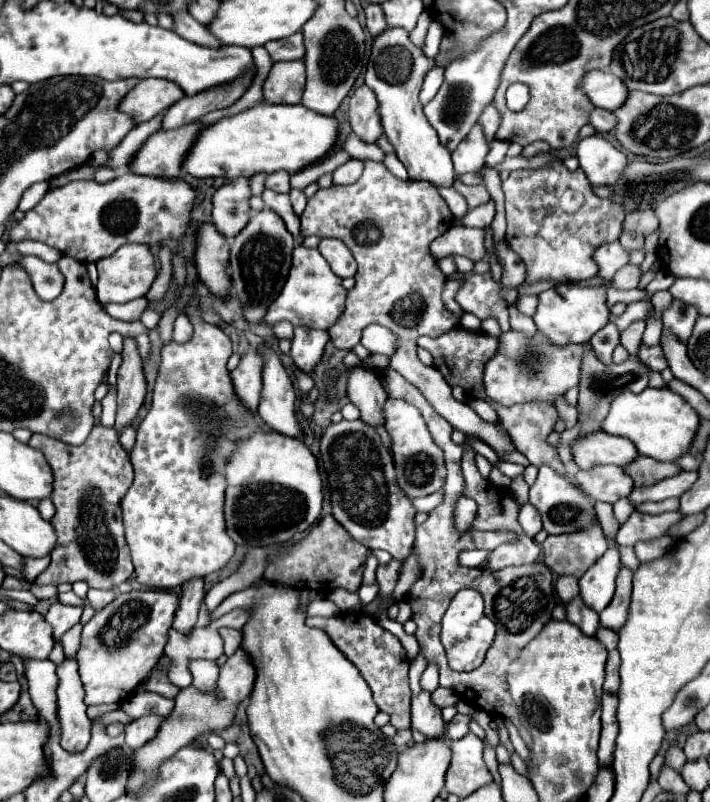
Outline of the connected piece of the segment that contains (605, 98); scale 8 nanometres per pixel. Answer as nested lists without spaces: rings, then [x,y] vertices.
[[[609,71],[587,73],[581,81],[581,89],[593,101],[593,105],[609,111],[621,107],[629,95],[629,89],[621,83],[621,79],[615,79],[615,75],[611,75]]]

